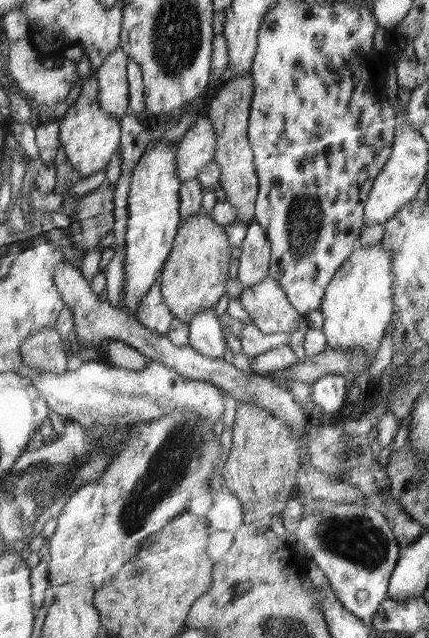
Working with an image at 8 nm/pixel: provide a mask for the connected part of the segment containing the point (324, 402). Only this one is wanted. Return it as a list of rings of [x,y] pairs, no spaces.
[[[329,373],[311,384],[310,401],[319,412],[332,414],[346,403],[350,383],[344,374]]]

